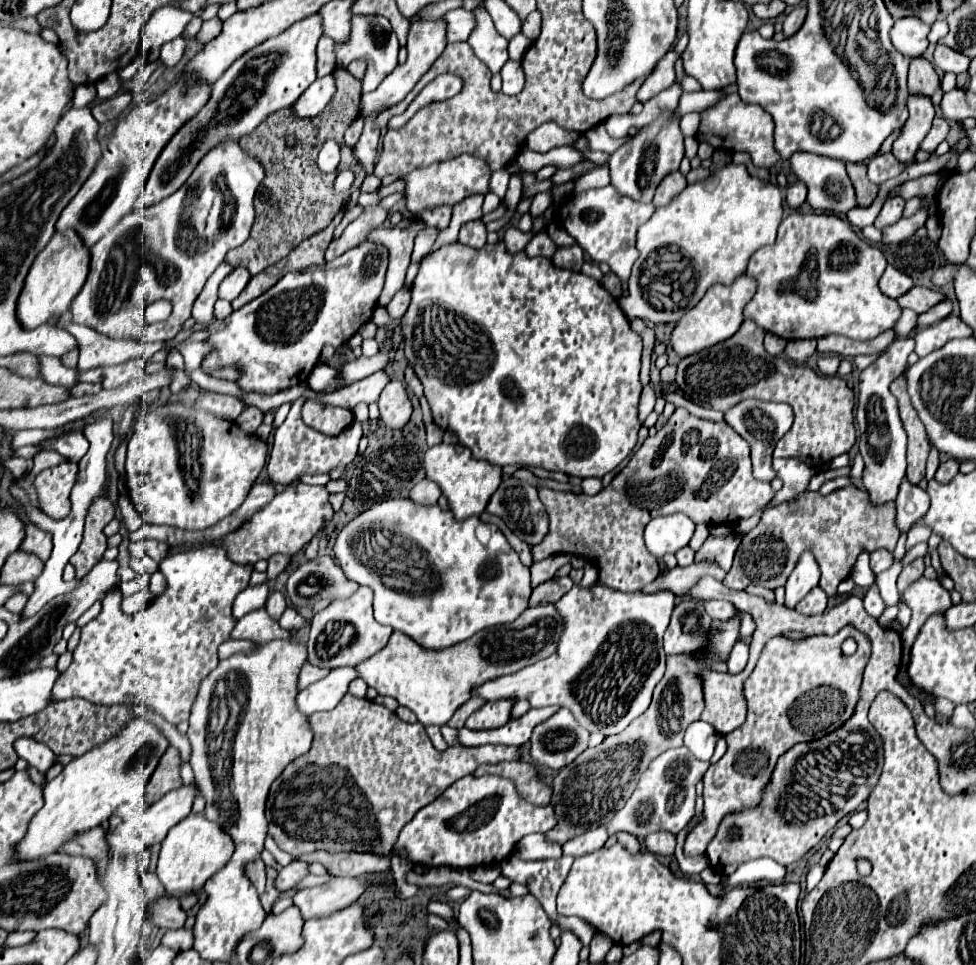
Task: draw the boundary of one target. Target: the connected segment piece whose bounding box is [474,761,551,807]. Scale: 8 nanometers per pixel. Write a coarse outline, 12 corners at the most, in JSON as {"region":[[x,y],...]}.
{"region":[[523,761],[482,765],[474,772],[499,775],[537,807],[549,805],[551,791],[535,767]]}

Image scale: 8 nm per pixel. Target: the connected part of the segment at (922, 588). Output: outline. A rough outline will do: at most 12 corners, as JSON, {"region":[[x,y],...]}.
{"region":[[917,579],[903,593],[913,611],[900,634],[909,651],[923,623],[945,613],[949,591],[937,579]]}

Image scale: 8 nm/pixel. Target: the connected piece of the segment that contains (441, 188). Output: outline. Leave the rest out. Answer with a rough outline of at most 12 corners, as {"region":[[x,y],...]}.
{"region":[[473,155],[417,169],[407,209],[455,205],[489,191],[491,171]]}

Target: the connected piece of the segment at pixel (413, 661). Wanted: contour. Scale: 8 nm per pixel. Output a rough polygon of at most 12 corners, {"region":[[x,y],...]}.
{"region":[[553,603],[441,651],[393,631],[355,665],[421,725],[557,651]]}

